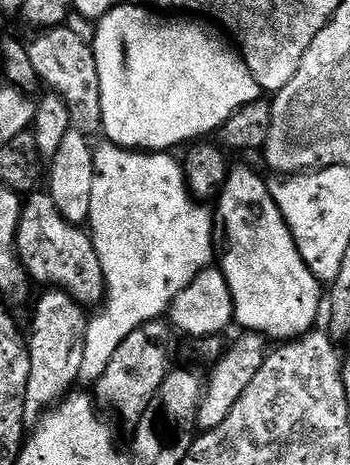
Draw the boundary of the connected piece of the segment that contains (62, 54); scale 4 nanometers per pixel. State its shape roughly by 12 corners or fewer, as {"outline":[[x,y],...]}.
{"outline":[[66,24],[28,42],[41,85],[73,129],[102,129],[93,45]]}

